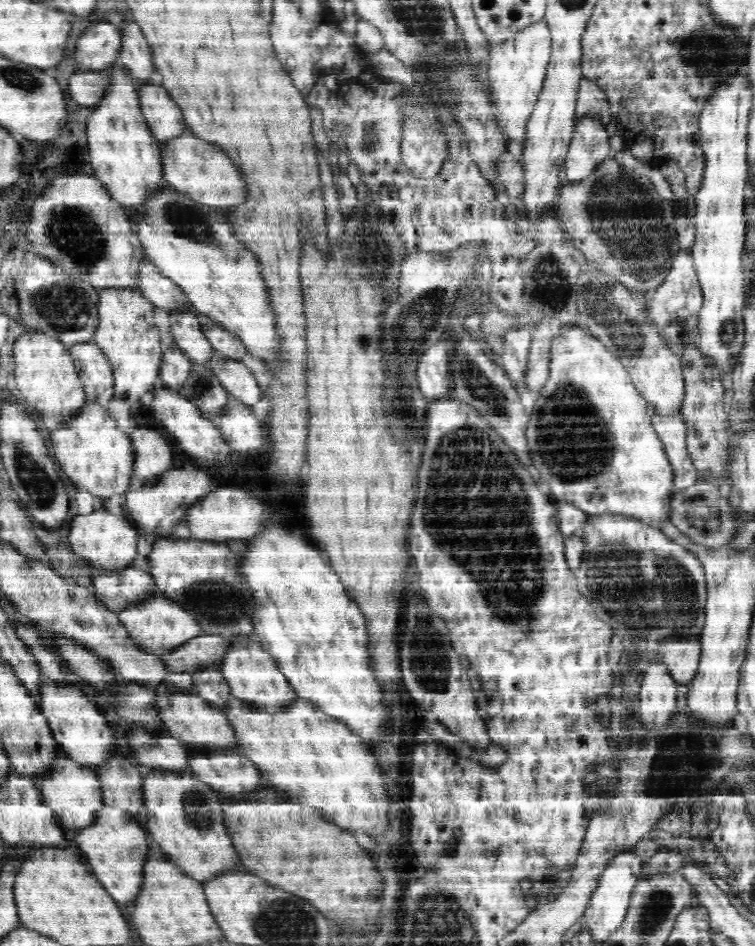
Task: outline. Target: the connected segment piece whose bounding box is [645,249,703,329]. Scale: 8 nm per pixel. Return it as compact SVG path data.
M680 249L671 263L672 266L664 282L649 295L645 303L647 304L646 311L651 322L654 324L654 327L659 329L678 321L685 321L689 316L699 315L703 306L703 292L701 291L701 284L697 279L691 250Z

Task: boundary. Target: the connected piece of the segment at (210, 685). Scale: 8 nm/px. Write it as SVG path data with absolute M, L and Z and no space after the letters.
M210 667L197 670L193 674L193 691L207 702L222 708L230 702L231 690L218 668Z

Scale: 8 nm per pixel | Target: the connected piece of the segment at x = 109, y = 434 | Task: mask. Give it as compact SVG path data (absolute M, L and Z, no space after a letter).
M86 404L79 416L70 423L56 426L58 428L50 434L51 449L54 450L60 470L63 470L64 478L70 478L70 484L101 499L130 490L131 470L135 464L131 438L118 428L107 406Z

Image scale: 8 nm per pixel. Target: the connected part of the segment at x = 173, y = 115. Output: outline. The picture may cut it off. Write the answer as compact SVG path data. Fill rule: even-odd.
M158 80L137 83L139 103L147 125L159 142L172 141L188 131L182 122L182 110L170 100L168 92Z

